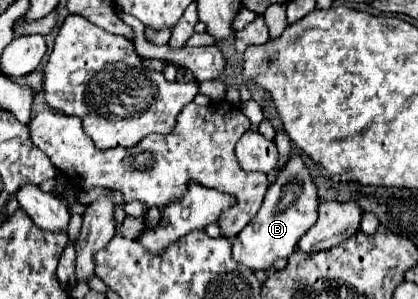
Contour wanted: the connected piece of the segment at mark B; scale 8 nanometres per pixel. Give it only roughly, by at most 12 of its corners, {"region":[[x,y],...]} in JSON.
{"region":[[301,155],[269,185],[233,239],[233,257],[267,269],[317,221]]}

